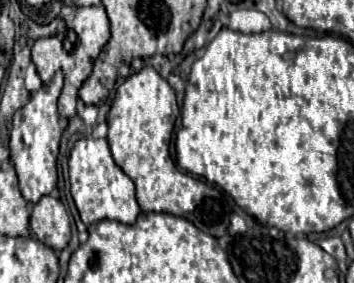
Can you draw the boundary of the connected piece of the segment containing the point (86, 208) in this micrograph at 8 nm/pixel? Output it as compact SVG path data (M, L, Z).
M81 138L75 142L68 160L71 196L79 210L83 224L95 224L99 220L117 220L123 224L133 224L141 208L135 200L135 186L131 178L115 164L109 144L105 138Z

